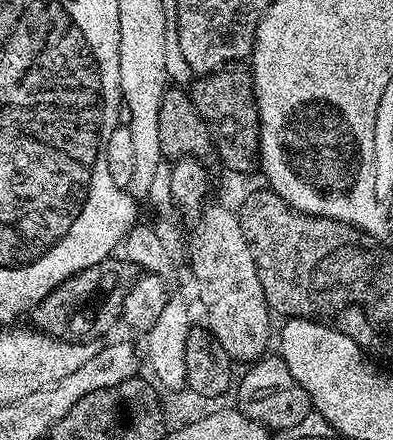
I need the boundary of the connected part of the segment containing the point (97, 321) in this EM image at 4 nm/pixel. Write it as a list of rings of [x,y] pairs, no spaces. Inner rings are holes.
[[[120,257],[118,260],[118,283],[98,283],[98,291],[102,291],[102,295],[98,295],[98,307],[94,307],[94,311],[90,311],[90,315],[86,315],[86,295],[90,295],[90,283],[82,283],[81,273],[75,274],[78,279],[75,279],[74,276],[68,277],[59,285],[62,291],[52,289],[52,293],[48,293],[48,297],[44,297],[35,305],[32,312],[33,326],[43,333],[71,341],[97,340],[99,338],[97,335],[112,330],[116,325],[119,326],[122,310],[114,311],[114,307],[122,307],[128,291],[139,279],[140,269],[138,266],[137,262]],[[58,303],[62,303],[62,311],[58,311]],[[58,319],[62,319],[62,323],[58,323]]]

